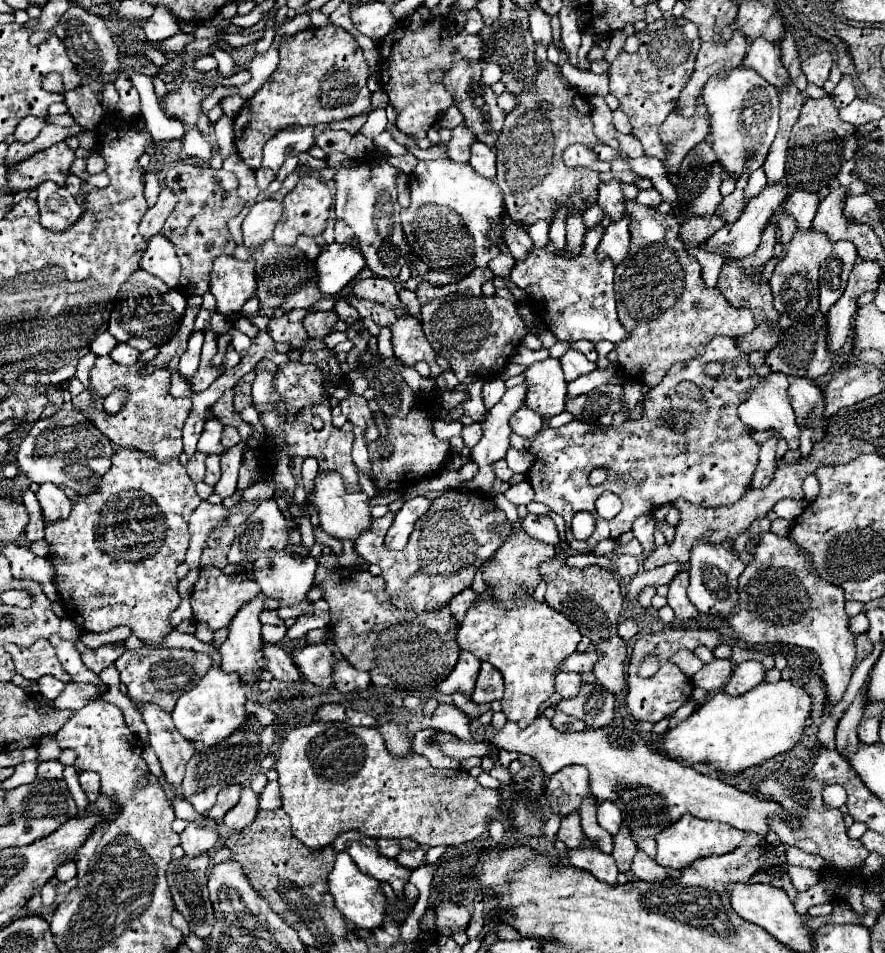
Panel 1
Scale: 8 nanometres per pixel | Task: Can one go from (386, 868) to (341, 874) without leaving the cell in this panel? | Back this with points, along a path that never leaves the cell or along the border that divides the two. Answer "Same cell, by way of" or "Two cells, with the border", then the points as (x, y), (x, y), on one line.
Two cells, with the border (337, 853), (348, 852), (362, 873), (371, 875), (374, 879), (378, 879), (381, 882)

